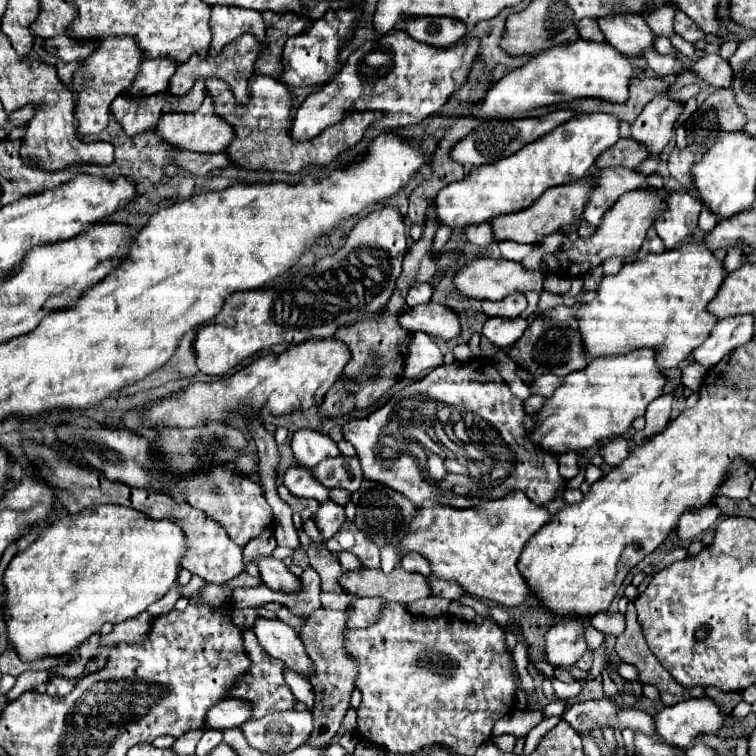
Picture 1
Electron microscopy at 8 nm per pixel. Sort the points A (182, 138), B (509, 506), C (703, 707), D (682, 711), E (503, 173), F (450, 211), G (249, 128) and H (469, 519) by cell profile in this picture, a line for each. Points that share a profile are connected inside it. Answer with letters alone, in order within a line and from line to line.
A
B H
C D
E F
G

